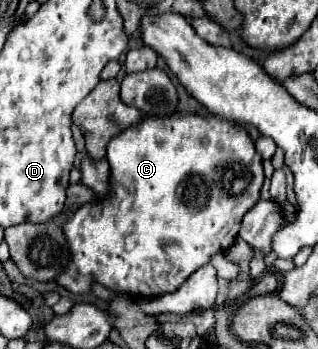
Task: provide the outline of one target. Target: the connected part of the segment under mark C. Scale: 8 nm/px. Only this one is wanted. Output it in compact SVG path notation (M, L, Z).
M174 113L170 117L144 117L142 123L136 123L134 127L128 127L122 131L122 135L116 135L108 147L106 147L106 161L110 163L110 191L106 197L98 197L94 203L84 203L82 207L76 209L76 213L64 223L62 233L66 235L68 241L68 267L58 275L56 283L74 295L86 295L92 293L92 285L102 285L106 289L118 291L118 293L128 293L134 299L152 299L164 293L174 293L186 279L192 275L198 267L210 263L212 255L216 253L226 253L230 245L234 243L242 217L246 211L250 211L258 199L260 199L260 189L264 183L264 173L262 173L262 157L256 153L254 141L236 123L230 123L226 119L208 115L204 117L202 113Z

